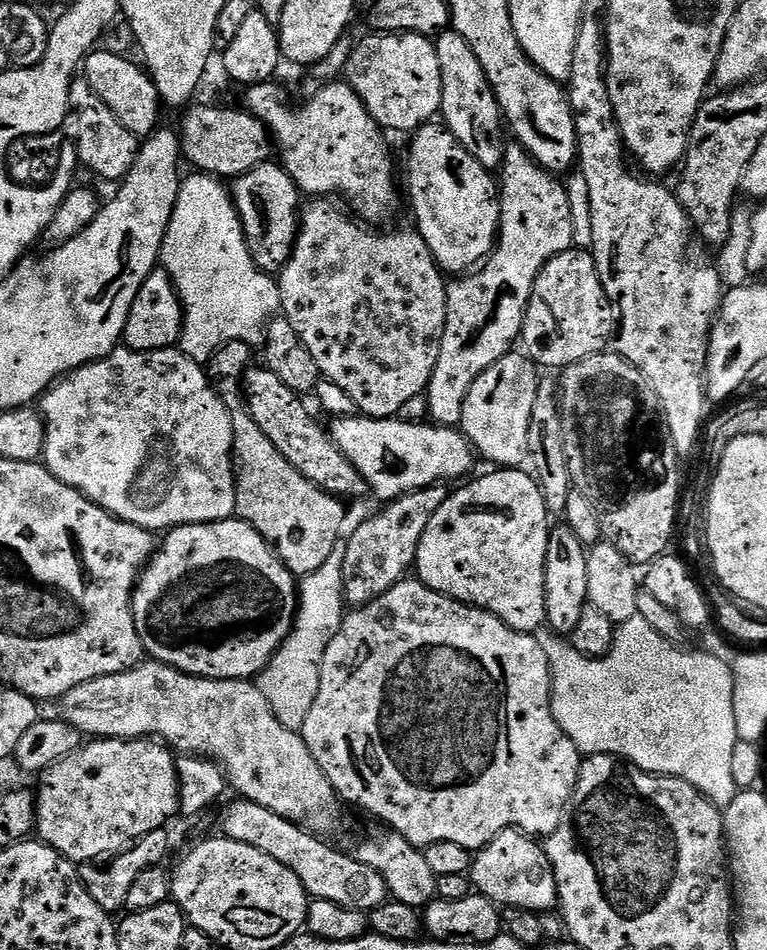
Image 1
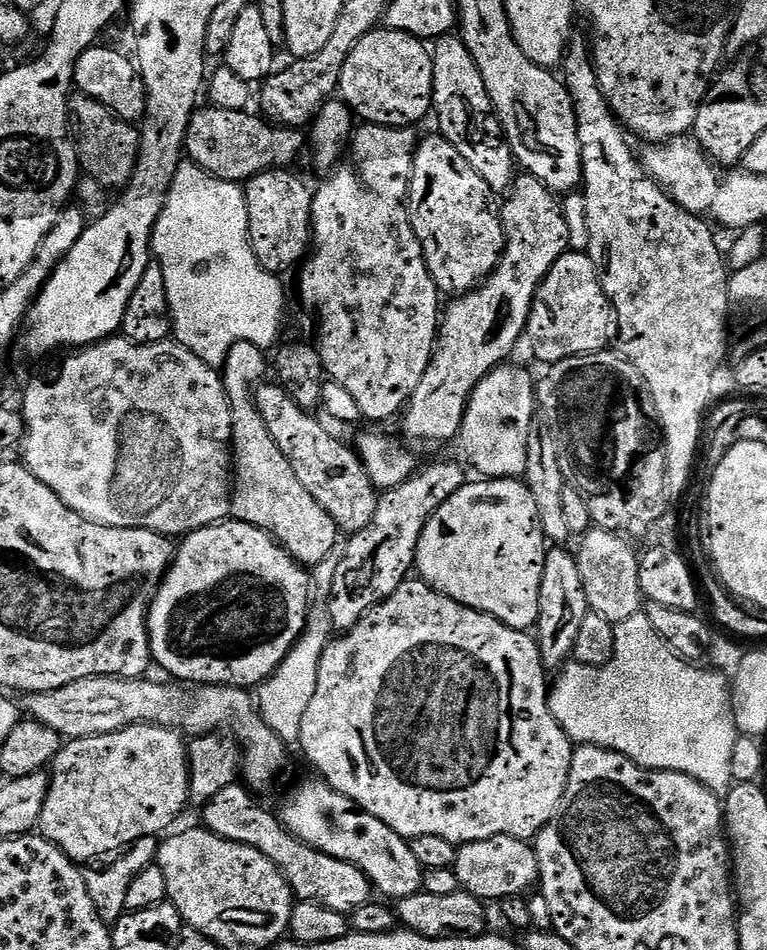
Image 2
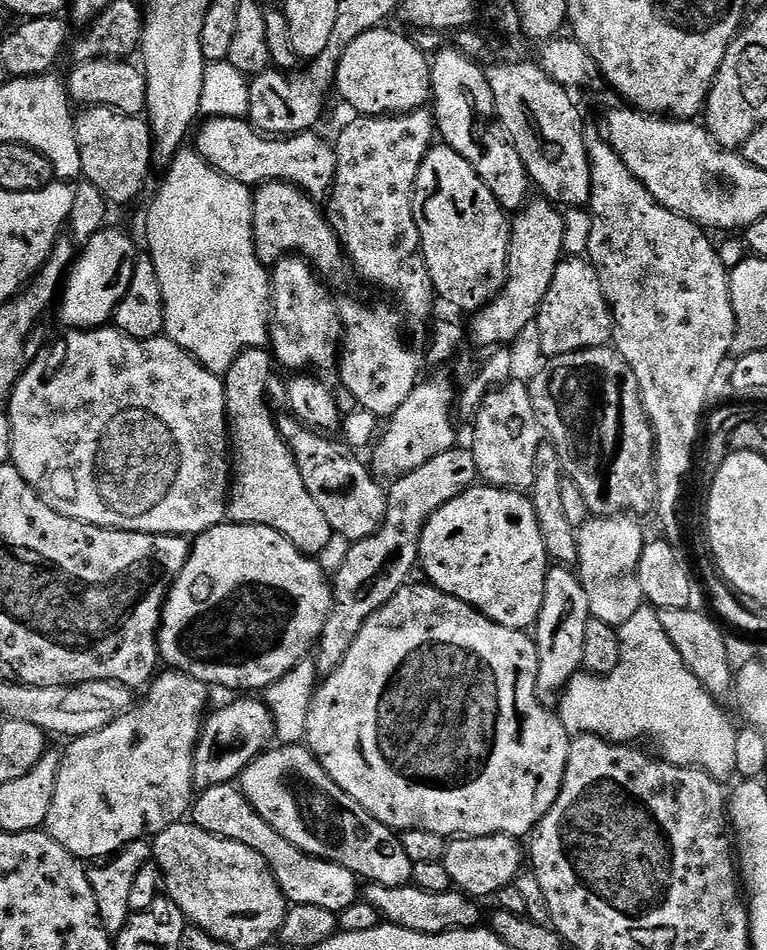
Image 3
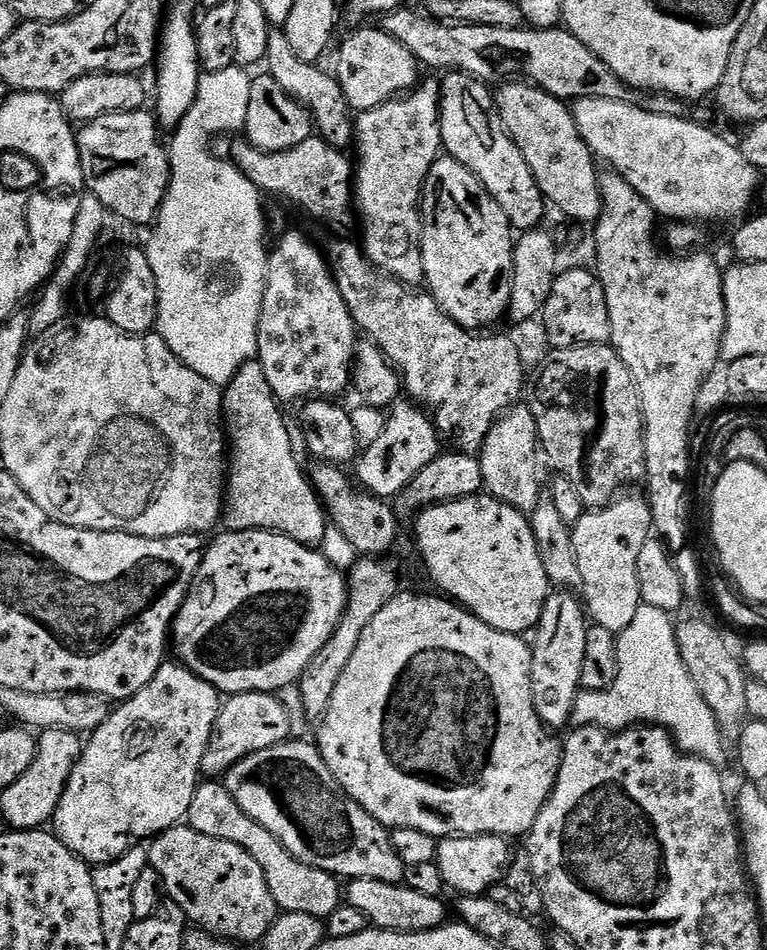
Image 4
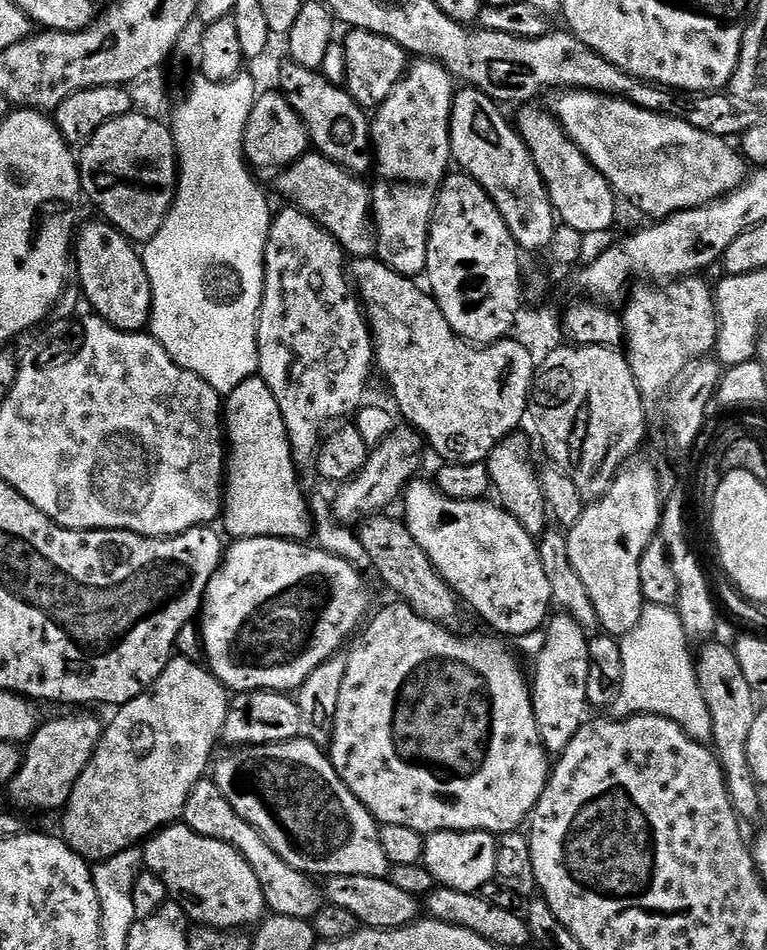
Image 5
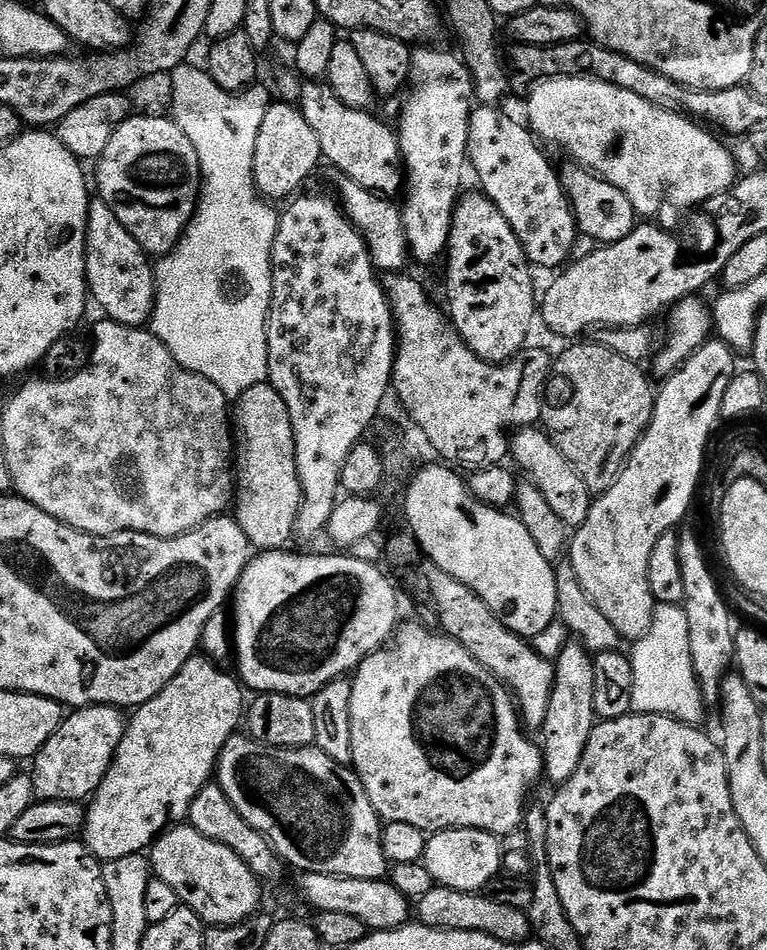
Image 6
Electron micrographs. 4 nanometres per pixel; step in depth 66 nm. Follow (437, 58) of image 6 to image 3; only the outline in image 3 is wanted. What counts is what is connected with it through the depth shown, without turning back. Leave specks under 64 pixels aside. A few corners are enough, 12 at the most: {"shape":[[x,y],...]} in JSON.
{"shape":[[431,111],[334,140],[332,228],[412,320],[438,304],[412,199]]}

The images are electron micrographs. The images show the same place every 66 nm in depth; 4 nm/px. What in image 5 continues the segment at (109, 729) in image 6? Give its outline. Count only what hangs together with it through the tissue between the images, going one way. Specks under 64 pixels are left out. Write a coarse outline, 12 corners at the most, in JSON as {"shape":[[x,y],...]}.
{"shape":[[92,716],[41,723],[12,800],[63,809],[100,745]]}

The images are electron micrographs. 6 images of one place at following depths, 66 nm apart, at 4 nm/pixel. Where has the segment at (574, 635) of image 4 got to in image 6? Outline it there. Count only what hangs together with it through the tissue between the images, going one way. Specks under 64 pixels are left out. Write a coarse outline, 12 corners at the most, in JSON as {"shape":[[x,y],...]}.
{"shape":[[592,656],[554,660],[542,772],[574,774],[594,723]]}

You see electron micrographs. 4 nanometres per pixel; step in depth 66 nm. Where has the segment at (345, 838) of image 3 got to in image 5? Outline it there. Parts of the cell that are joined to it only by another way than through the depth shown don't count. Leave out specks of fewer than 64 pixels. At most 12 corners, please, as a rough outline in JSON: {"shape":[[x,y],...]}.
{"shape":[[311,738],[216,788],[294,870],[382,876],[381,825]]}

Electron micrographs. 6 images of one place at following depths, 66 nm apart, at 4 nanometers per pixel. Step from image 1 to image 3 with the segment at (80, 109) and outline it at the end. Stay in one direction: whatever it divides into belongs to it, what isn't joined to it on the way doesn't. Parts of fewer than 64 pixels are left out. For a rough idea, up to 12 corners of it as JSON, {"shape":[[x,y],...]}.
{"shape":[[85,107],[80,170],[113,205],[144,192],[154,165],[147,119]]}

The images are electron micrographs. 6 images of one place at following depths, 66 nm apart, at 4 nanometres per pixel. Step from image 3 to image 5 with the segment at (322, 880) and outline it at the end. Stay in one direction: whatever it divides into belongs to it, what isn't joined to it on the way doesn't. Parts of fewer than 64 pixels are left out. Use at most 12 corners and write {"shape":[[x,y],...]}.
{"shape":[[196,785],[182,820],[250,862],[275,915],[315,921],[325,889],[294,870],[217,790]]}

